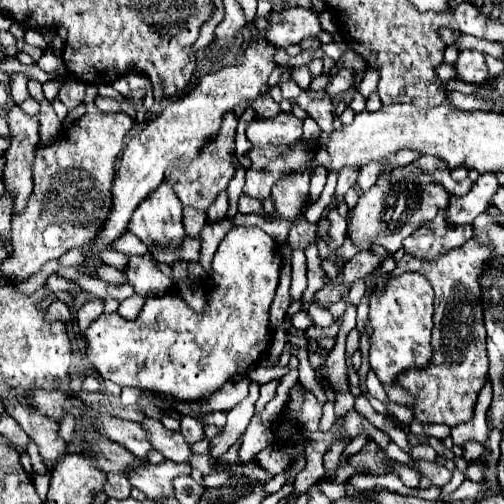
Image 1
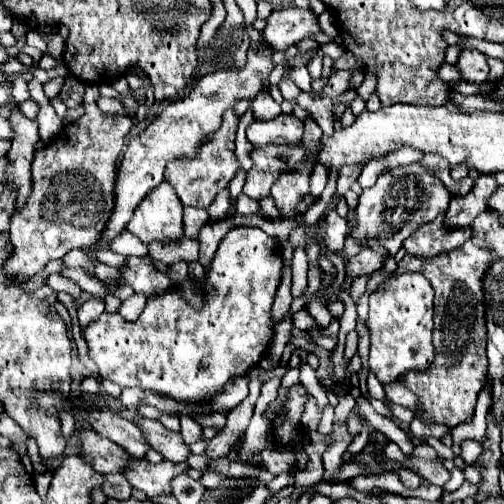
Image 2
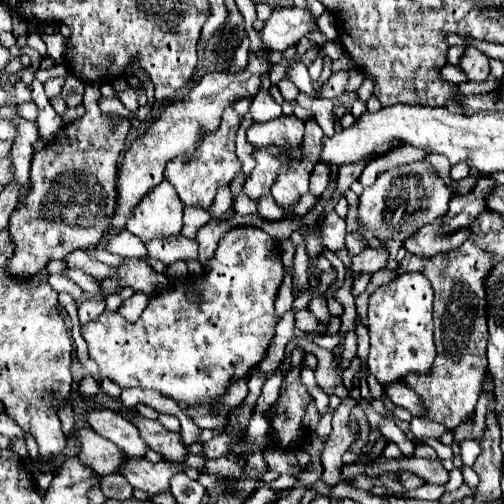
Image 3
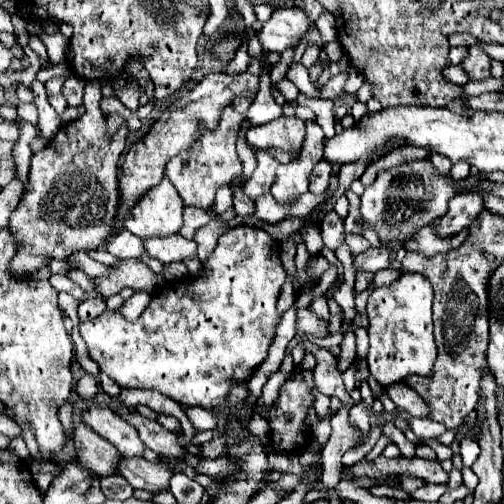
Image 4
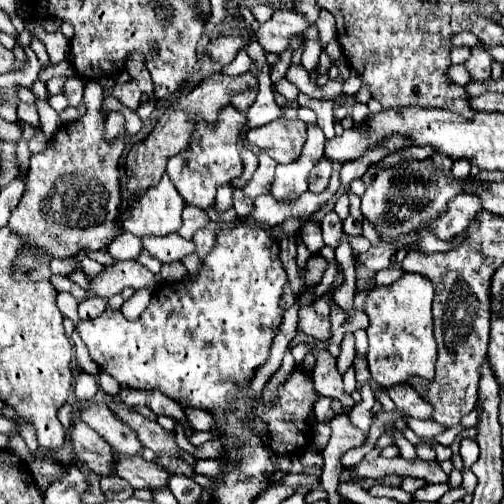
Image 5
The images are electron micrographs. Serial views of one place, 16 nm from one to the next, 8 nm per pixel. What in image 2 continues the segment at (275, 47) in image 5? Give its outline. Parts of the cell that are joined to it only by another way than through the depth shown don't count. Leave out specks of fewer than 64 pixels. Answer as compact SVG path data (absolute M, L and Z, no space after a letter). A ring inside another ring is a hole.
M286 8L274 10L264 28L264 42L276 50L286 50L298 44L302 38L310 38L320 32L318 16L306 8Z

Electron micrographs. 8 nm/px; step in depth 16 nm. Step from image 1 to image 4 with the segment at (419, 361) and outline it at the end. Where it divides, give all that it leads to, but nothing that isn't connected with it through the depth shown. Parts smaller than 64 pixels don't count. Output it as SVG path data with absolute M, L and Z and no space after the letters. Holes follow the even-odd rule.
M402 274L388 286L376 288L368 298L368 368L382 384L402 382L408 374L430 376L436 360L436 344L432 336L432 284L422 274Z

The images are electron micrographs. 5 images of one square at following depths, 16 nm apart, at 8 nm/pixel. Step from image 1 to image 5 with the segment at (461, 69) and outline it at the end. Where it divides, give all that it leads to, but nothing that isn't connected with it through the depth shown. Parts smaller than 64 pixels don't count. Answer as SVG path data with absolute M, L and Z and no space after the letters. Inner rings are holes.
M470 48L470 58L464 62L464 68L468 70L472 80L486 80L490 78L490 68L492 68L494 58L484 50L484 48Z

